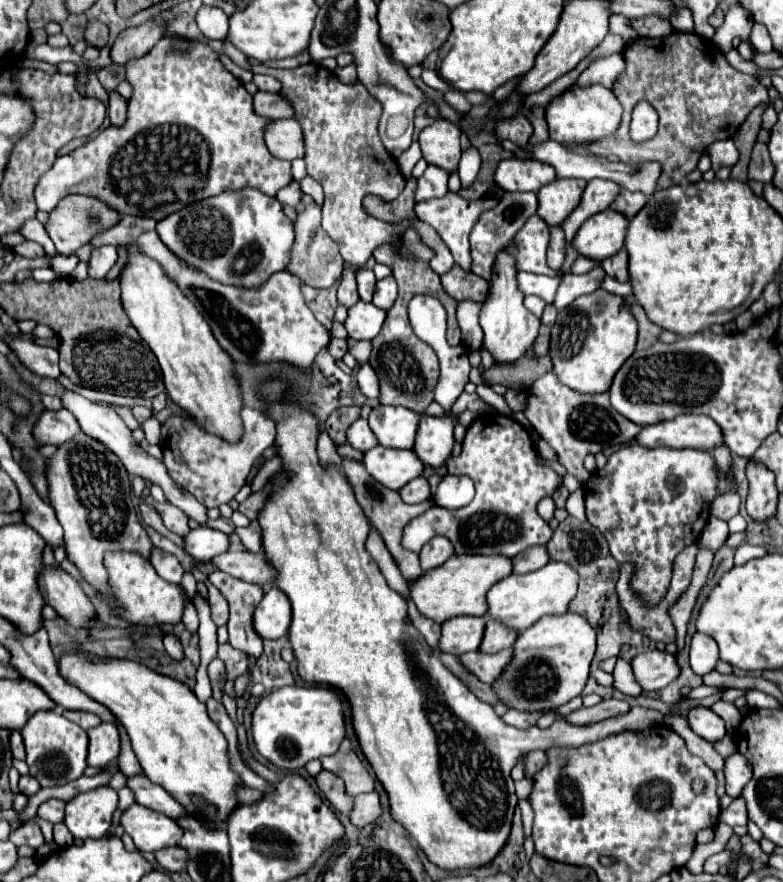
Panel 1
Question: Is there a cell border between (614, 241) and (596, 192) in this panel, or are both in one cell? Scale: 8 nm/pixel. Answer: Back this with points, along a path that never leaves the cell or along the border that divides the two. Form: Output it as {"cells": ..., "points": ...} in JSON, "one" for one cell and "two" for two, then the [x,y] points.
{"cells":"two","points":[[578,256],[578,253],[571,245],[571,241],[577,234],[579,227],[593,215],[610,208]]}

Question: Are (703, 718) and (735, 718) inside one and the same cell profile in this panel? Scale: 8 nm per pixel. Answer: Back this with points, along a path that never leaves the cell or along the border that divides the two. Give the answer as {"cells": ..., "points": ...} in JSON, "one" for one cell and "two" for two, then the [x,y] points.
{"cells":"two","points":[[711,708],[717,715],[719,715],[719,717],[722,717],[725,720],[726,730],[729,733]]}

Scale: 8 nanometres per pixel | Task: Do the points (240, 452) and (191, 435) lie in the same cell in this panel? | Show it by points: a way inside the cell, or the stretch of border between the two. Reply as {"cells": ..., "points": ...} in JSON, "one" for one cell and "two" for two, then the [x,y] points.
{"cells":"one","points":[[213,449]]}

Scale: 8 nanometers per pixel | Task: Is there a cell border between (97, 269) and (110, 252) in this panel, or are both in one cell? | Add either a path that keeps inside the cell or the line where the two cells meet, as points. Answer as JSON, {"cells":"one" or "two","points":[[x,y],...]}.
{"cells":"one","points":[[106,262]]}

